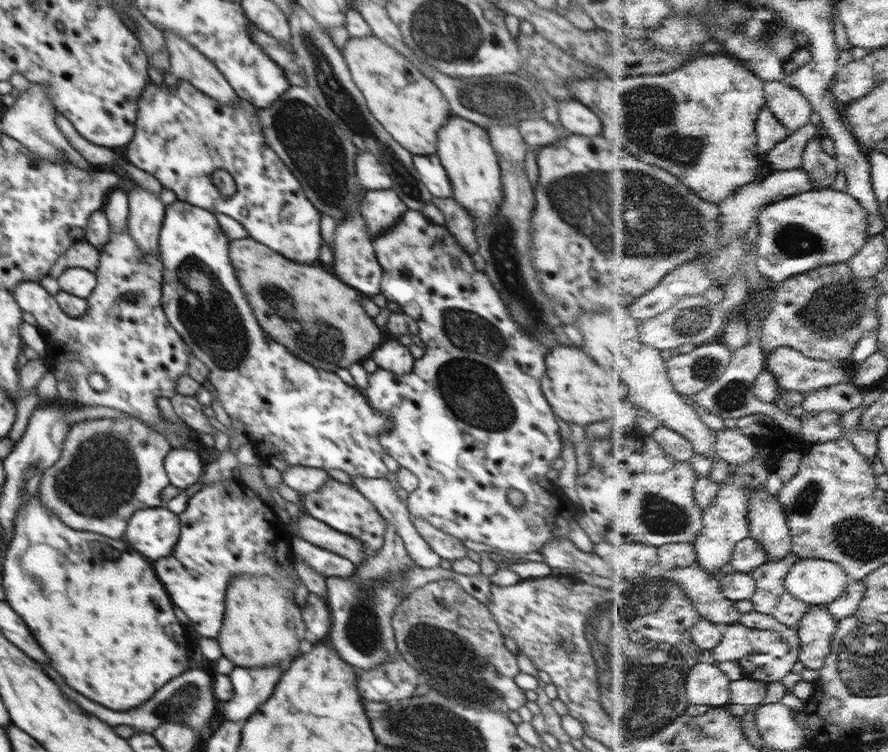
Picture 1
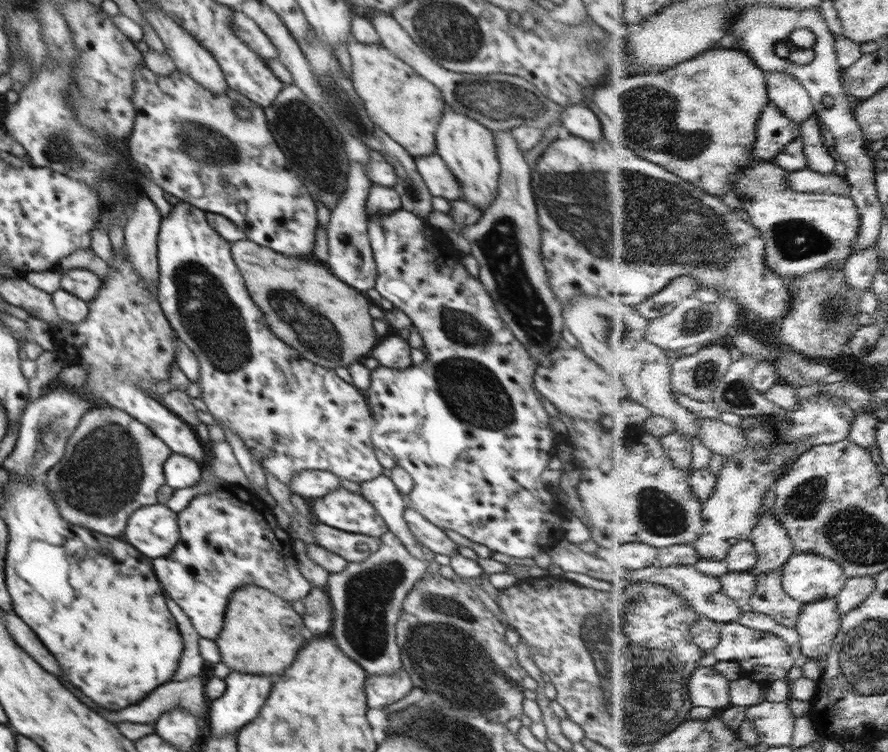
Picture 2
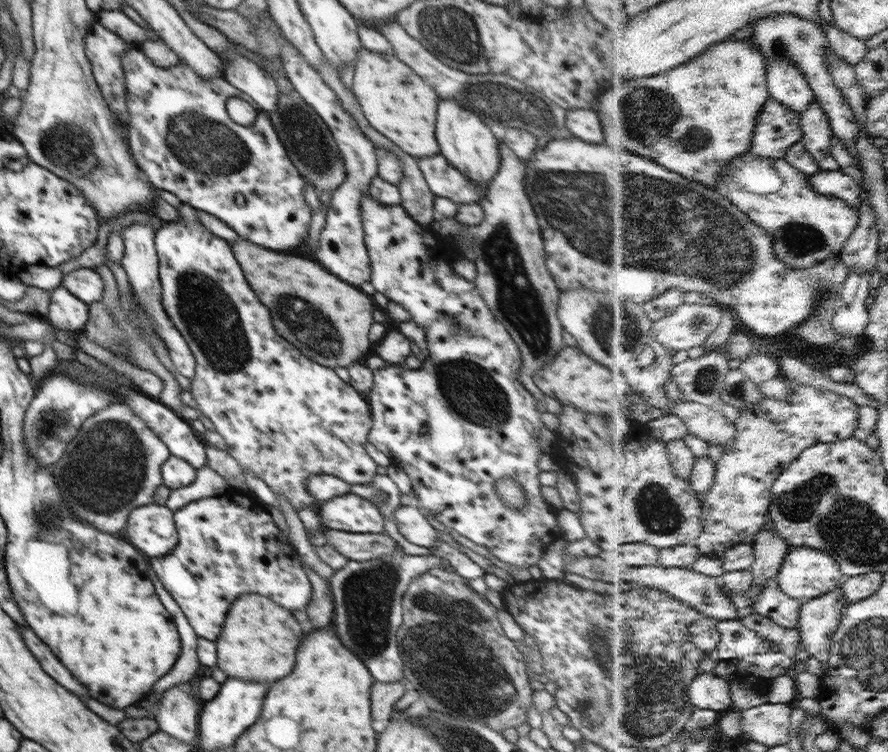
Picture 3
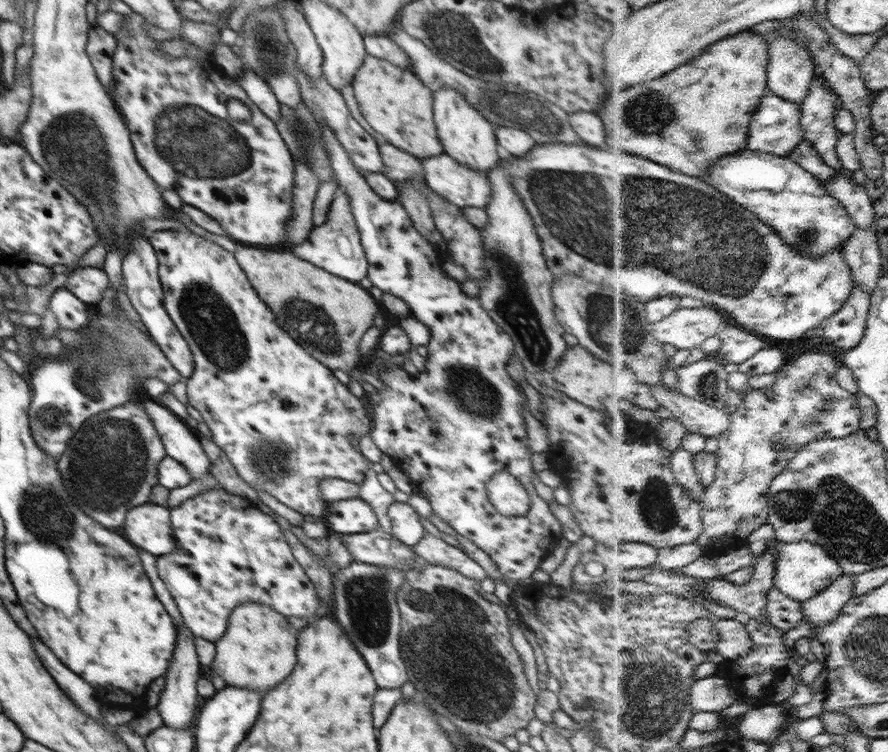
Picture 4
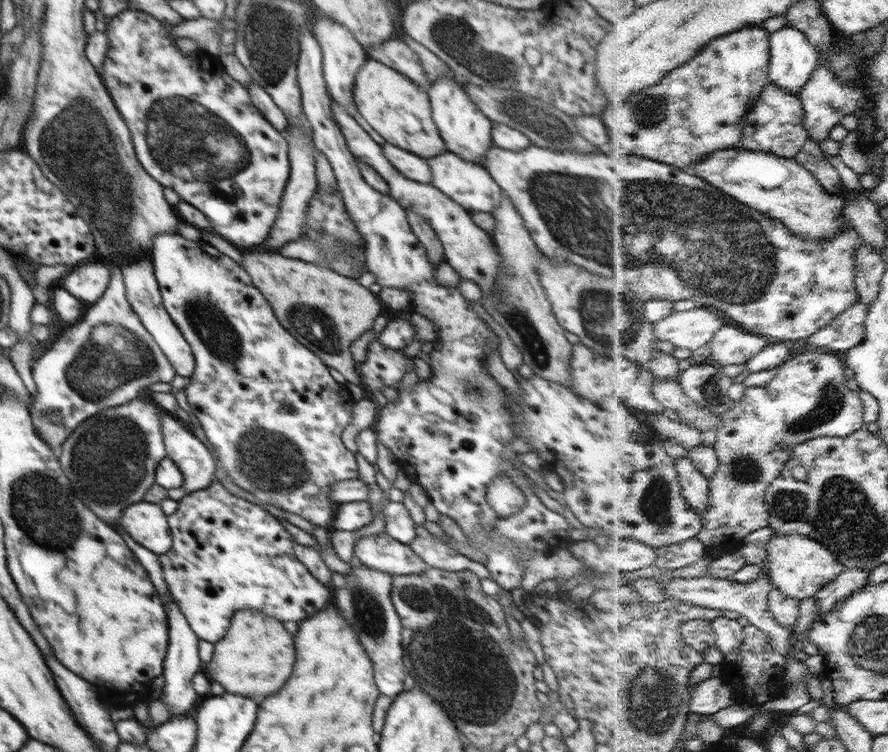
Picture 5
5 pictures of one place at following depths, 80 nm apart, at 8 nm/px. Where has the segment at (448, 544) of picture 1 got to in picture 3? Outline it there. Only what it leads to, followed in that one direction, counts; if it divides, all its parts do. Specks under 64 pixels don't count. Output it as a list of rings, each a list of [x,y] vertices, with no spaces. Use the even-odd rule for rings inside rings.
[[[413,503],[398,507],[393,517],[400,534],[412,544],[433,548],[442,541],[437,530],[426,519],[426,515],[420,513],[420,509]]]

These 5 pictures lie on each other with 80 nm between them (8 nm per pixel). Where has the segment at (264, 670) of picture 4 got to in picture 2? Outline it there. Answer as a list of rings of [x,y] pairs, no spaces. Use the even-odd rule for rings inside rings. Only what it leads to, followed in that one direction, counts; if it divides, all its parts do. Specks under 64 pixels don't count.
[[[244,585],[231,594],[223,618],[224,630],[220,632],[216,644],[221,654],[221,662],[231,670],[250,674],[280,674],[286,670],[296,652],[304,646],[302,630],[303,617],[294,611],[292,603],[261,586]]]

